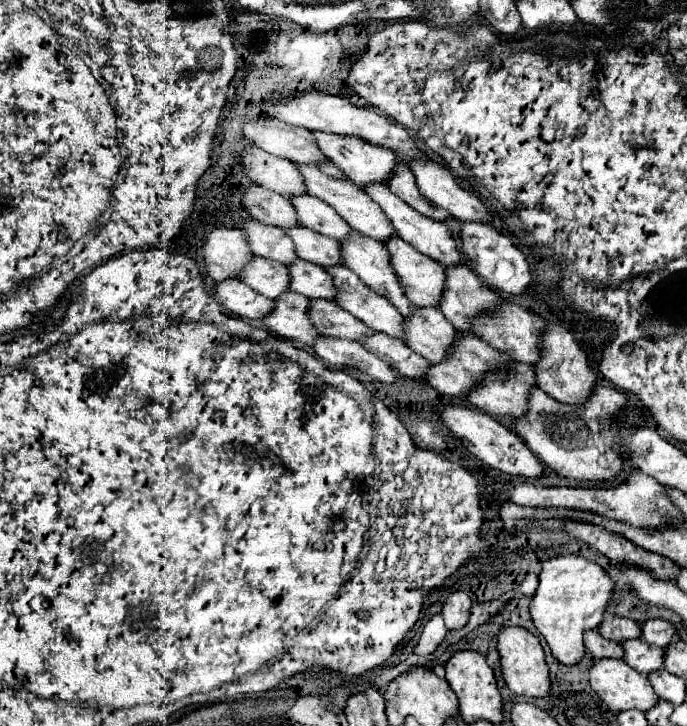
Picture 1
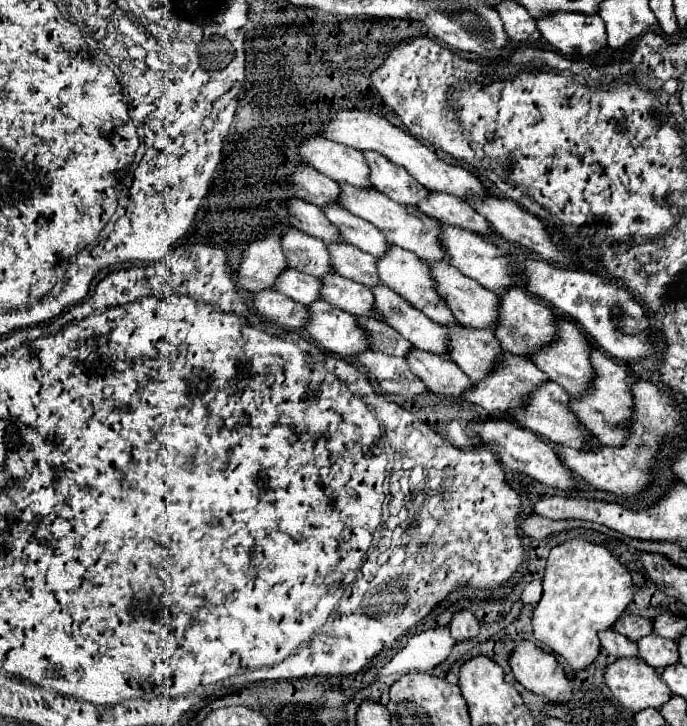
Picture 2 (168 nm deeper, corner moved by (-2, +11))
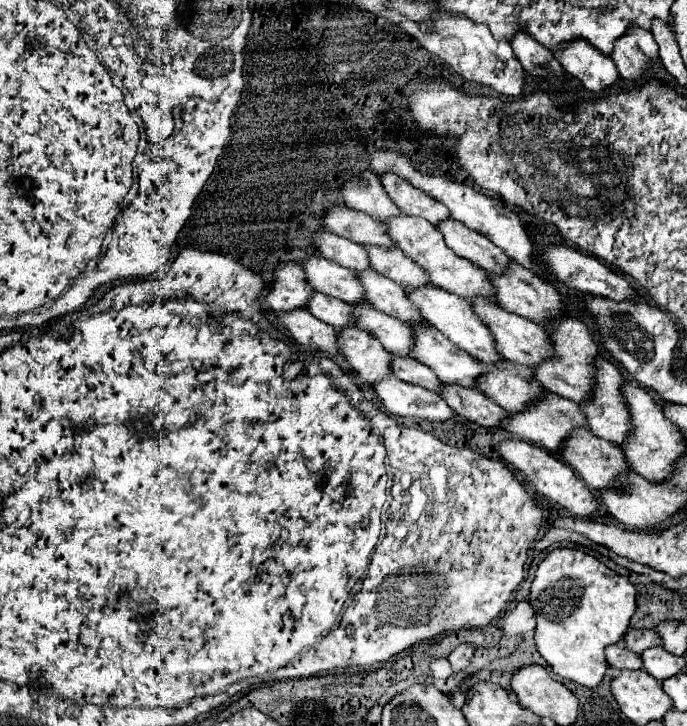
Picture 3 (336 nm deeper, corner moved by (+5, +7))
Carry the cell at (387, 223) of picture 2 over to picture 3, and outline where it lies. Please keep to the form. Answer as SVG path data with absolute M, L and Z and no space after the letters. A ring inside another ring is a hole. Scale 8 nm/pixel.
M402 215L402 217L394 217L390 221L384 221L390 235L394 237L394 241L398 243L398 247L414 261L418 261L418 265L422 265L432 283L440 289L446 289L458 297L464 297L464 299L474 299L474 297L484 297L492 303L496 303L496 291L492 287L492 281L488 279L486 271L480 269L478 265L458 257L446 243L444 243L444 237L442 233L438 231L438 227L430 225L426 219L422 217L410 217L410 215Z

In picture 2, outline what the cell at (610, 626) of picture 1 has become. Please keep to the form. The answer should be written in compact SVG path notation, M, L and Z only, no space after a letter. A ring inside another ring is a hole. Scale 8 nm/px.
M621 615L621 617L615 621L613 629L615 629L617 633L629 637L631 641L637 641L639 637L649 635L649 633L653 631L653 625L651 625L651 621L647 621L647 619L643 619L643 617Z

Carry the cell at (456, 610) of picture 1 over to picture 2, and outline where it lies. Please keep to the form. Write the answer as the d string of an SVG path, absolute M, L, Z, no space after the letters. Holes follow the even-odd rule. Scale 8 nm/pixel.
M459 609L453 613L449 627L451 627L451 635L455 641L473 639L479 631L479 619L475 617L475 613L471 609Z

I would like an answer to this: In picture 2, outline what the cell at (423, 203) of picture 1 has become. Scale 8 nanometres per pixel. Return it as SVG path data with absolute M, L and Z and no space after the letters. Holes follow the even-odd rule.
M427 191L429 197L421 201L419 209L427 213L429 217L439 219L441 223L457 225L473 233L489 233L491 227L489 223L461 197L453 197L451 193L433 193Z

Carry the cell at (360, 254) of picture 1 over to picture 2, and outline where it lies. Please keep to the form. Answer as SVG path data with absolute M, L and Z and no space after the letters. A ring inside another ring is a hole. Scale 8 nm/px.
M389 245L389 253L385 253L385 257L377 259L377 273L379 273L383 285L391 287L395 293L399 293L403 299L407 299L413 307L417 307L419 311L423 311L435 323L441 323L441 325L455 323L453 313L447 309L447 305L443 303L443 299L433 289L433 281L429 277L427 265L415 253L409 253L405 249L397 247L397 245Z

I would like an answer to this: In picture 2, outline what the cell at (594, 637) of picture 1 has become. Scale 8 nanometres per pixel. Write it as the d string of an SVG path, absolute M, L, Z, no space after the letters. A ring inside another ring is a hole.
M613 629L601 631L599 641L601 641L601 647L611 657L635 657L637 655L637 645L633 641L629 641L625 635L619 635Z

